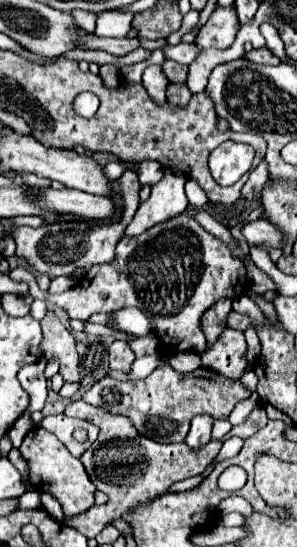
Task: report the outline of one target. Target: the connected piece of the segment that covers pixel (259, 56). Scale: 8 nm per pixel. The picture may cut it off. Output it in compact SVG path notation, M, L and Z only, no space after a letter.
M263 47L263 49L253 49L253 51L245 53L243 59L251 61L251 63L263 63L263 65L279 65L279 63L281 63L279 57L275 57L267 47Z

